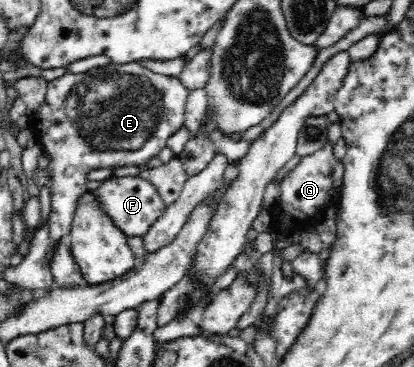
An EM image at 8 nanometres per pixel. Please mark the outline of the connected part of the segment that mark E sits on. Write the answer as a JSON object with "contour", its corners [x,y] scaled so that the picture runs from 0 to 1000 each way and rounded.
{"contour":[[[336,169],[283,174],[220,188],[203,199],[159,196],[143,213],[114,223],[109,275],[80,311],[68,313],[68,349],[104,411],[118,417],[123,485],[123,575],[114,594],[118,629],[118,681],[109,692],[109,717],[121,725],[143,657],[150,657],[171,627],[171,599],[191,529],[200,529],[210,501],[210,474],[220,463],[249,455],[355,450],[370,425],[379,425],[401,401],[403,376],[442,343],[447,283],[459,245],[432,223],[432,210],[374,199]]]}

